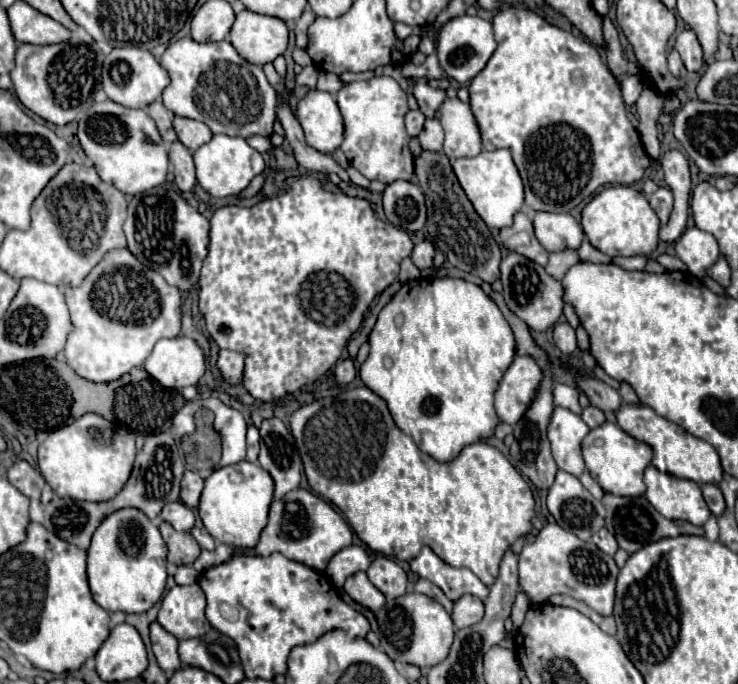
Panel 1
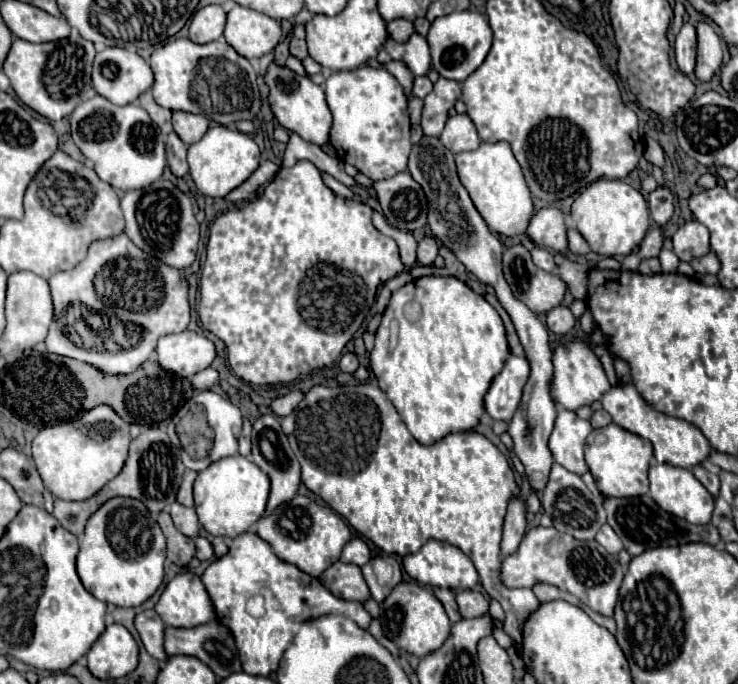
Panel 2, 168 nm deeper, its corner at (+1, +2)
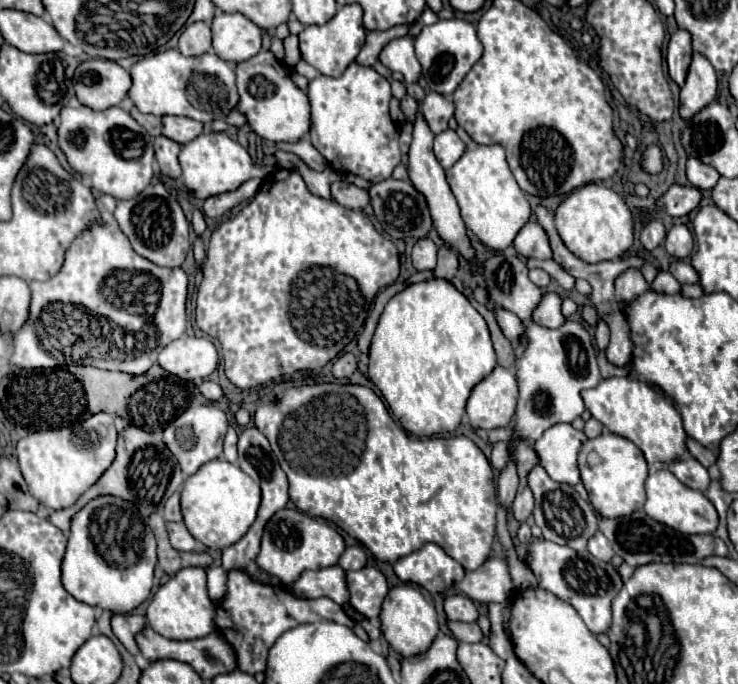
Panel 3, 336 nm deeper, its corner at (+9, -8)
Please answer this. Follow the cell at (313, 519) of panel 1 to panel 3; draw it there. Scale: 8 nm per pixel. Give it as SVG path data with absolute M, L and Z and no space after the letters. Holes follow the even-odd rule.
M283 508L275 512L273 518L267 522L263 540L261 540L261 552L257 554L255 562L261 570L279 578L283 584L293 584L299 580L301 572L305 570L319 570L327 566L335 566L343 550L345 550L345 540L335 528L299 510Z

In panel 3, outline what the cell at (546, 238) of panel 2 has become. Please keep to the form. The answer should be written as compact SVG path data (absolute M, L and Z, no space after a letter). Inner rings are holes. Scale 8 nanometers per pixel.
M527 222L517 238L513 240L513 248L517 250L519 256L525 258L537 258L537 260L549 260L551 248L549 248L549 238L543 230L543 226L539 226L539 222Z

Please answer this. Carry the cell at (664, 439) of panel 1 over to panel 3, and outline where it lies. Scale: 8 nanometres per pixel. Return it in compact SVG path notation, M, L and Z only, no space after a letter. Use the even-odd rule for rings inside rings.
M631 376L607 378L601 380L595 388L585 390L583 400L595 420L599 420L609 432L631 440L645 454L645 460L649 464L669 464L683 458L687 450L687 434L683 430L681 416L677 414L673 404L665 400L665 396L657 394L647 384Z

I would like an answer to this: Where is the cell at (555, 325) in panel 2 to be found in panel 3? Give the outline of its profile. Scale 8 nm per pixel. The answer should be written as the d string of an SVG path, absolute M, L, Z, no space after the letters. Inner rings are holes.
M545 294L541 304L535 308L533 322L543 328L559 328L565 318L561 314L561 298L557 294Z

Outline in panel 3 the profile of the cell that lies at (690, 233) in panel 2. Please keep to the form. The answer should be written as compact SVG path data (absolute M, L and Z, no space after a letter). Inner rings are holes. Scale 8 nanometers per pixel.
M683 224L673 226L673 228L667 232L665 250L667 250L673 258L677 258L677 260L689 258L691 252L693 252L693 236L691 236L689 228L683 226Z

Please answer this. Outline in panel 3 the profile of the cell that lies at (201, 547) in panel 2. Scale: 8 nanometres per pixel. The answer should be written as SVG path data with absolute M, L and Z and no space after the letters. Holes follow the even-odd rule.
M189 566L179 570L167 584L163 584L155 592L147 608L149 626L161 636L171 640L193 640L211 634L215 630L213 616L215 616L215 606L207 594L207 576L205 570L199 566Z

